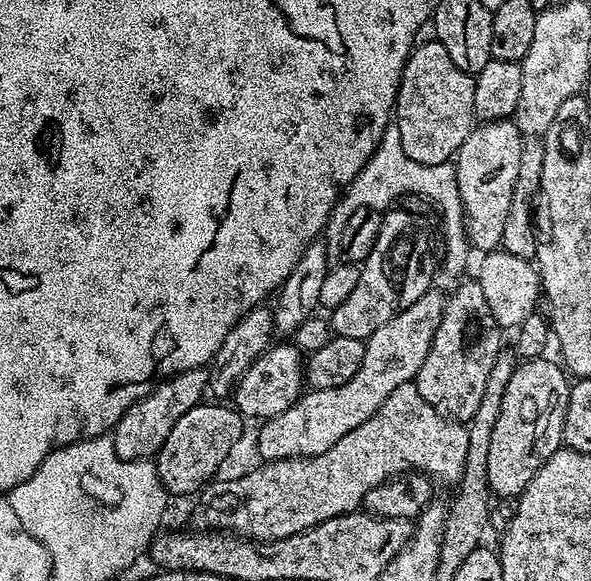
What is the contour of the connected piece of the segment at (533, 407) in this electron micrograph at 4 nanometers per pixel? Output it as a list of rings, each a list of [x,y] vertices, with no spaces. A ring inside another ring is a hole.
[[[546,357],[528,359],[510,371],[508,389],[504,389],[500,401],[499,416],[492,428],[488,450],[487,483],[495,496],[513,500],[521,495],[546,460],[559,450],[554,394],[562,386],[567,386],[568,375],[557,362],[549,363],[548,360]]]

